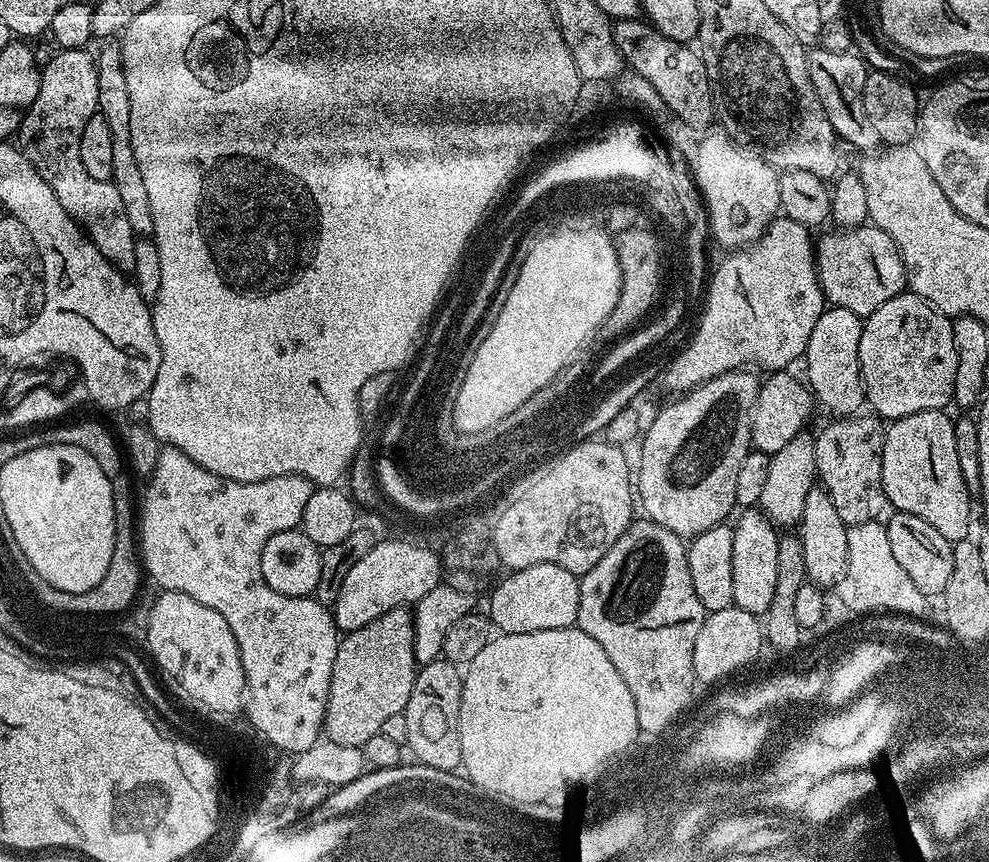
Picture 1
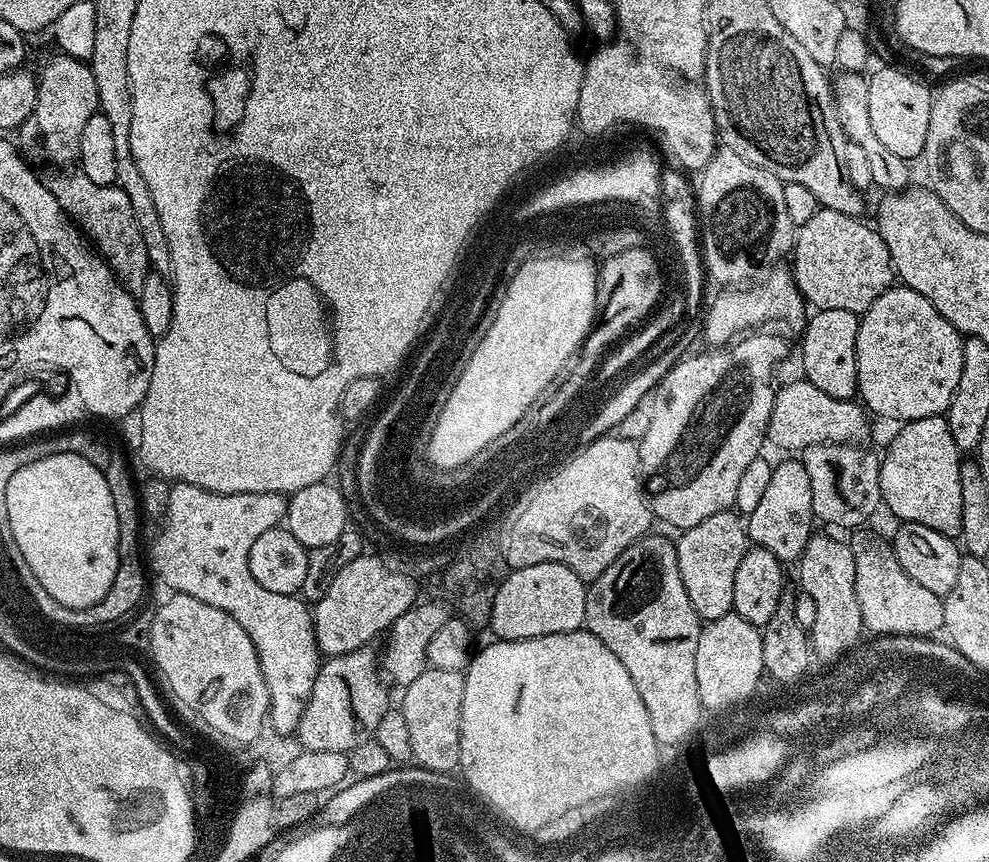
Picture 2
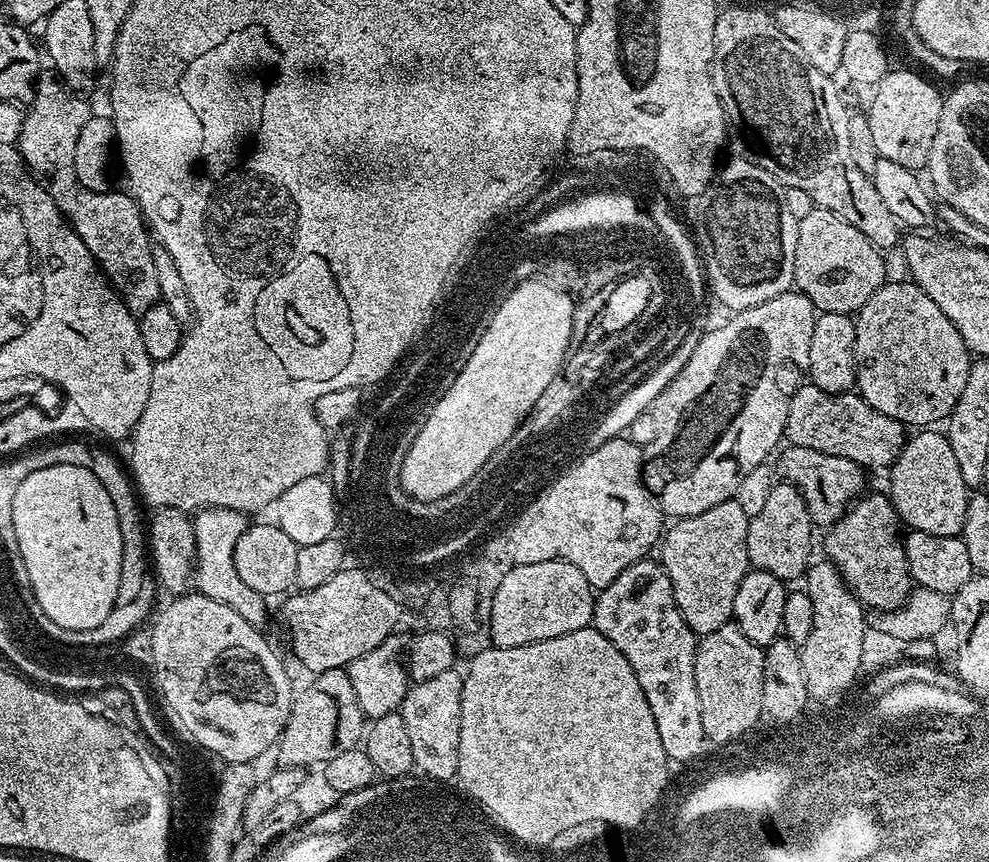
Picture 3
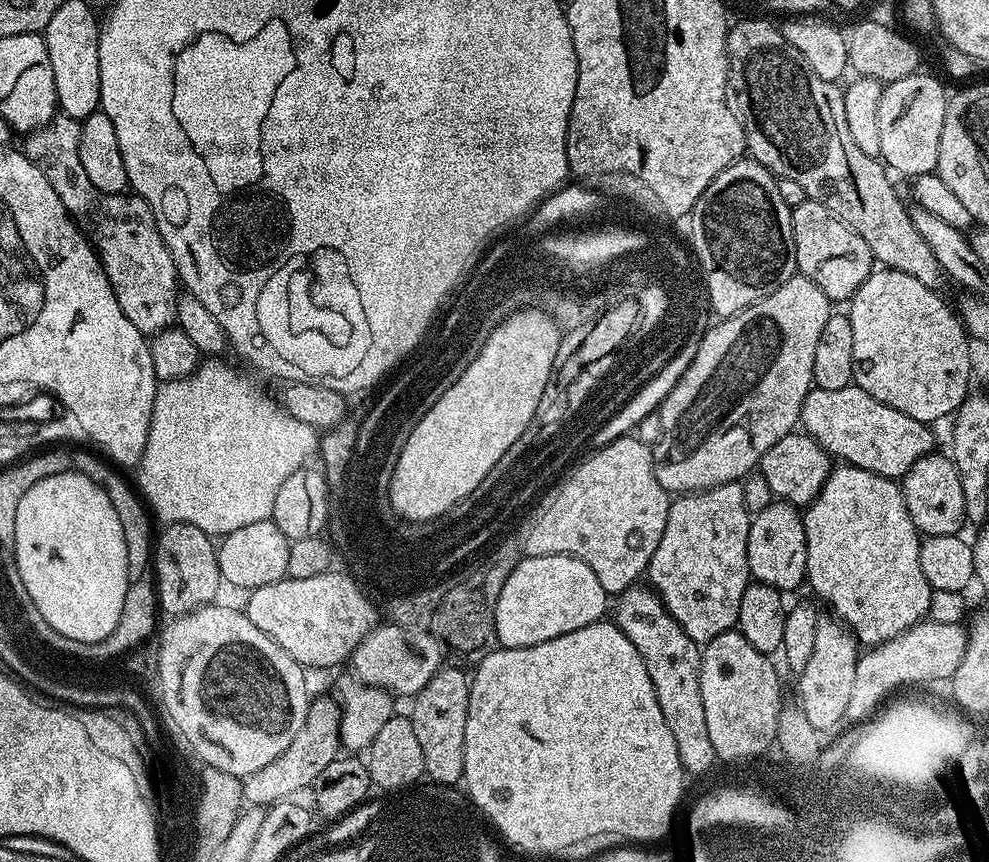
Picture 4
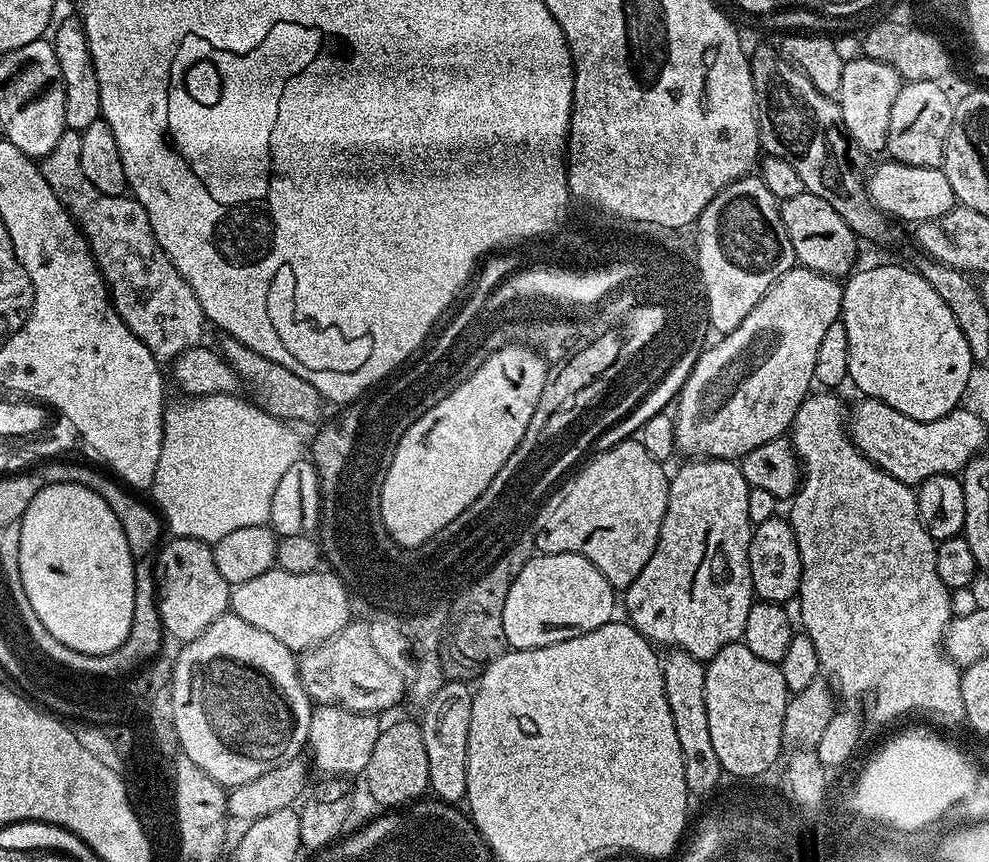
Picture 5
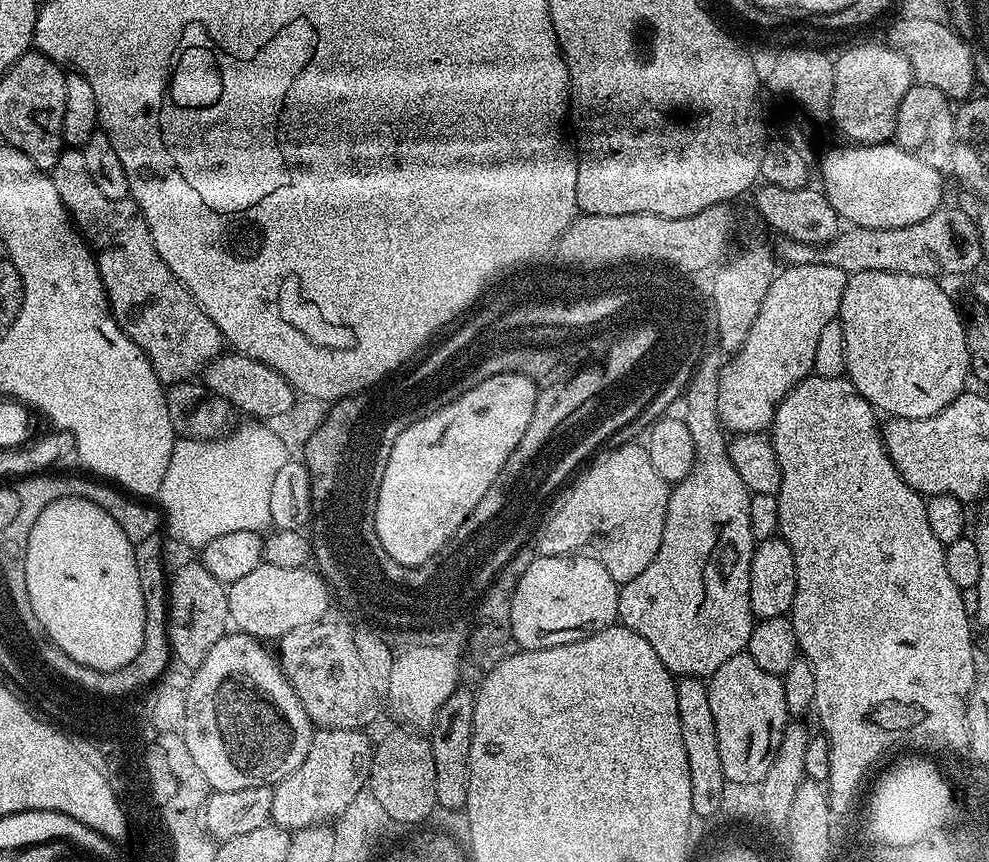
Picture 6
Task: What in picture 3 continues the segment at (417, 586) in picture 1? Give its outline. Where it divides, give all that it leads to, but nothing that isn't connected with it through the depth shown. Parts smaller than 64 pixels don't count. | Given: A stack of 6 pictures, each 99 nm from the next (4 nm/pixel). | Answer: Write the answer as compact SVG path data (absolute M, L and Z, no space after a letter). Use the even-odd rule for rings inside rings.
M348 566L343 572L334 574L330 582L309 592L297 591L296 596L289 595L283 601L284 624L292 639L292 650L306 671L319 674L344 668L397 631L396 619L400 616L397 597L370 577L359 567Z

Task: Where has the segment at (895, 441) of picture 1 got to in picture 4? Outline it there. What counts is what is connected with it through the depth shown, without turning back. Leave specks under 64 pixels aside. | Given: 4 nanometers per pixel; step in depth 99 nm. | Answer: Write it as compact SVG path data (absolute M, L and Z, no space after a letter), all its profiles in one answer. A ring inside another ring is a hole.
M929 454L918 458L918 462L914 462L914 466L910 466L910 470L902 477L902 487L904 489L904 497L906 498L906 510L910 510L910 518L914 522L914 526L924 536L955 536L961 531L960 527L965 527L964 503L962 502L962 482L958 479L958 470L954 466L951 455L936 456L937 454Z

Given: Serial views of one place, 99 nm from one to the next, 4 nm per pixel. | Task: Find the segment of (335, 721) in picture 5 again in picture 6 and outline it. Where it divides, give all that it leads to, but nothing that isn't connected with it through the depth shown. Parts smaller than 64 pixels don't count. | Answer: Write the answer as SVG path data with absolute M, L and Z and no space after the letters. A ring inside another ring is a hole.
M320 728L313 731L312 745L298 770L272 788L271 823L285 830L315 828L335 821L346 806L365 791L373 745L363 731L354 728Z

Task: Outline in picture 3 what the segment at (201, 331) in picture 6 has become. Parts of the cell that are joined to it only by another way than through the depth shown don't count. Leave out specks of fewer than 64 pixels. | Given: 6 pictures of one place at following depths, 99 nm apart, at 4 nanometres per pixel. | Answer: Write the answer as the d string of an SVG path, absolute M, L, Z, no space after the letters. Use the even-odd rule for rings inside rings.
M41 75L37 79L33 96L24 113L22 134L18 141L20 156L28 171L37 177L44 189L52 195L52 201L60 208L60 213L63 214L65 220L79 234L82 242L86 242L96 263L103 268L105 276L108 277L108 283L122 297L128 309L134 314L139 314L161 303L157 267L154 266L154 254L152 253L154 240L135 196L127 191L124 191L125 193L116 192L117 190L95 192L82 186L78 178L78 170L74 166L74 150L78 142L78 134L82 134L82 126L86 126L86 122L90 122L90 118L94 115L94 108L91 108L84 99L81 93L73 92L59 76Z

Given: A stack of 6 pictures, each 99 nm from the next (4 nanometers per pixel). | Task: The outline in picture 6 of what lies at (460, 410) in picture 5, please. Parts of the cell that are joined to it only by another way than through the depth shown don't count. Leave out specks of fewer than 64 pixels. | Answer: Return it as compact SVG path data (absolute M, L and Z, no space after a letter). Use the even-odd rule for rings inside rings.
M508 371L496 373L487 377L480 385L466 390L464 394L456 400L450 401L444 408L440 408L428 417L414 422L412 426L407 427L398 436L398 440L394 443L394 448L390 453L390 460L386 462L385 473L382 474L381 488L378 490L376 504L378 538L381 540L386 552L390 554L390 558L394 558L395 562L400 562L402 566L417 567L419 564L425 564L432 556L437 555L447 541L456 535L458 526L462 526L462 522L466 522L470 510L474 510L474 506L478 506L478 501L481 500L482 494L486 494L486 490L490 490L490 482L494 482L494 478L498 478L498 470L502 470L506 458L510 458L514 446L518 446L522 434L526 434L526 426L530 426L530 414L534 414L534 402L536 401L537 391L538 387L535 381L523 376L521 373L510 373Z

